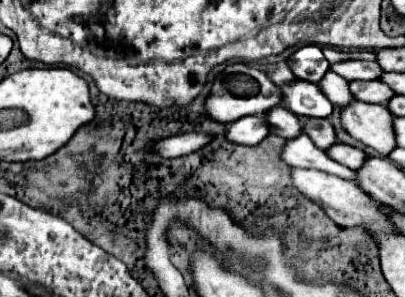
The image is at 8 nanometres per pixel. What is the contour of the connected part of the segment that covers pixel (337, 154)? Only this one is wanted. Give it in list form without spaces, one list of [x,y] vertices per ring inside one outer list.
[[[332,144],[332,148],[326,148],[328,156],[332,156],[332,160],[356,170],[356,166],[362,166],[366,154],[360,148],[348,146],[348,144]]]

